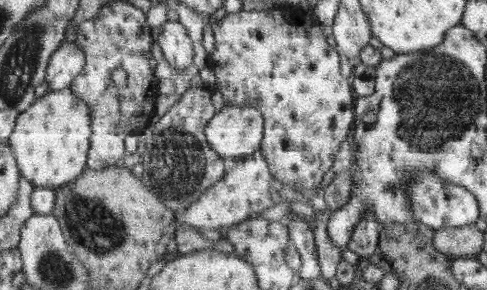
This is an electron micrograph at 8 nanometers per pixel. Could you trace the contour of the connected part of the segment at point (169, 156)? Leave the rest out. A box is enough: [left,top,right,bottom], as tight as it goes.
[141,82,225,213]

